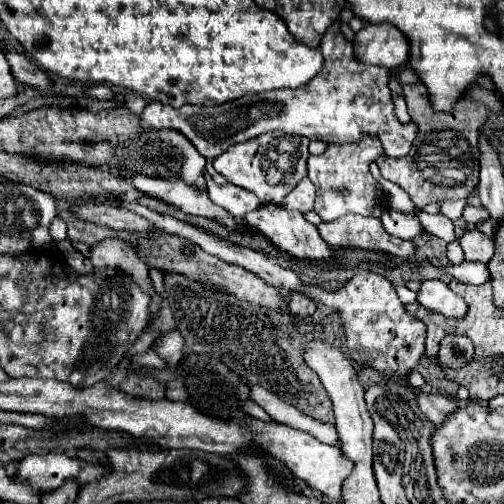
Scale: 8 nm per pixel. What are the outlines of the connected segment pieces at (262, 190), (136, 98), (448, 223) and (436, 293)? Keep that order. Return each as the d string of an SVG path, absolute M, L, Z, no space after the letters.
M269 131L245 143L235 143L231 149L221 153L213 161L213 167L229 183L255 193L261 203L281 205L281 201L297 187L297 183L303 177L307 177L307 157L309 157L307 147L309 147L307 137Z
M127 93L125 99L127 99L127 107L129 107L133 113L137 113L137 115L143 113L143 109L145 109L145 105L147 105L147 99L143 99L141 95L135 95L135 93Z
M417 211L417 219L427 233L433 233L435 237L443 239L445 243L451 243L455 239L453 221L447 219L445 215L429 215L425 211Z
M429 279L423 281L417 293L417 303L425 309L441 313L445 317L463 317L467 313L467 305L459 299L443 281Z

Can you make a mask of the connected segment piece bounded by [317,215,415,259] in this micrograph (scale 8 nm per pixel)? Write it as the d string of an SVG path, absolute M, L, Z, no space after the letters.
M345 215L343 219L335 219L331 223L321 223L319 227L321 239L333 247L353 247L353 249L379 249L389 255L407 259L415 253L411 241L403 241L399 237L389 235L381 219L363 217L363 215Z

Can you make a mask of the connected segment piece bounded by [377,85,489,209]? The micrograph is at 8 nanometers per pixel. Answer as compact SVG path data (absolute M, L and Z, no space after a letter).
M403 85L403 95L411 119L419 127L419 135L413 143L413 149L403 159L391 159L381 155L377 159L383 179L397 183L405 189L417 209L429 203L443 203L453 199L469 197L479 181L479 129L487 121L487 107L477 101L459 99L451 111L439 113L433 109L431 97L425 85Z

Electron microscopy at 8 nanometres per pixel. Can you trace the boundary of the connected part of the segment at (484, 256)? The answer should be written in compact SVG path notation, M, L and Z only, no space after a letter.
M465 231L459 243L463 247L465 261L487 263L493 257L493 239L481 231Z

